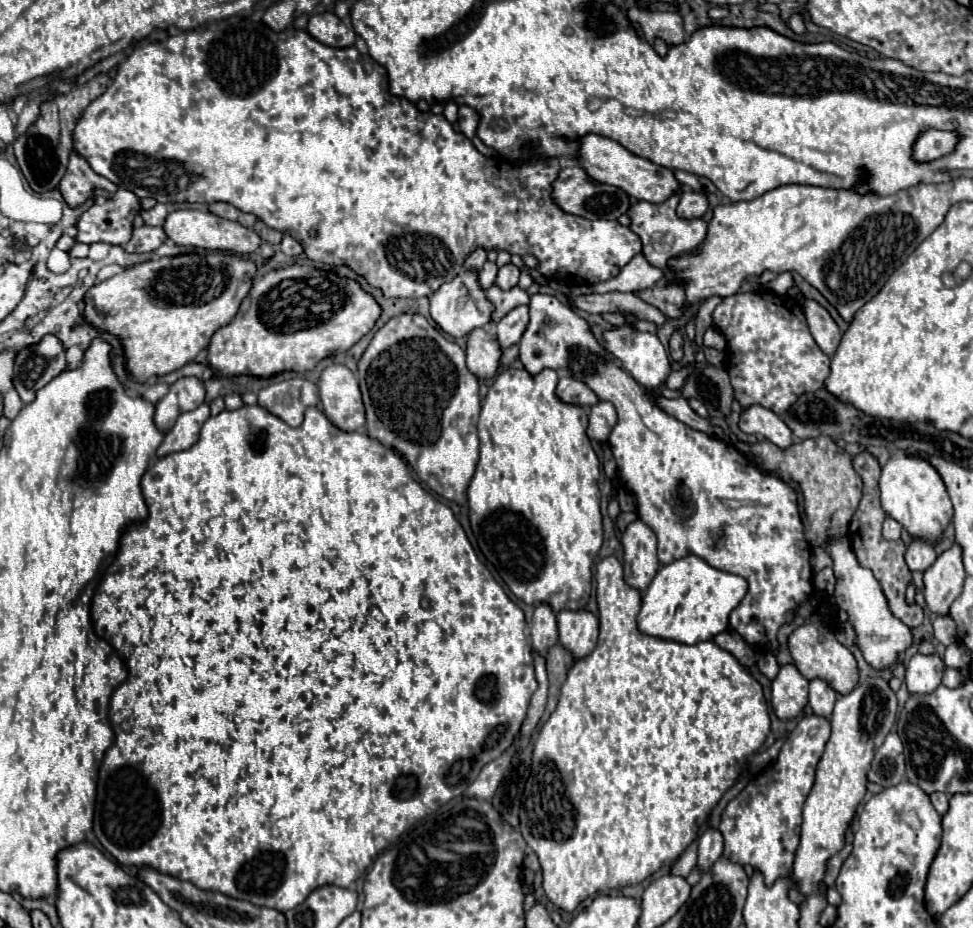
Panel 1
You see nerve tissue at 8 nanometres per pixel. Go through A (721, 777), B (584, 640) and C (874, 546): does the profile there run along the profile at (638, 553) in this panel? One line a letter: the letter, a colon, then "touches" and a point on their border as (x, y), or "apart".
A: touches (626, 581)
B: apart
C: apart

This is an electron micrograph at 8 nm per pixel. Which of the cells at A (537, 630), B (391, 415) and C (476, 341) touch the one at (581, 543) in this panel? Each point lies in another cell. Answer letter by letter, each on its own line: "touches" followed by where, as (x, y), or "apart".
A: touches (548, 605)
B: touches (478, 451)
C: touches (495, 374)

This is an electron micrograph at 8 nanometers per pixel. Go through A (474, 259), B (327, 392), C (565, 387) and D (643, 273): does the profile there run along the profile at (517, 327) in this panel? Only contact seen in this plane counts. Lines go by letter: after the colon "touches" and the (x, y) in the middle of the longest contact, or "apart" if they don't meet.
A: apart
B: apart
C: apart
D: apart

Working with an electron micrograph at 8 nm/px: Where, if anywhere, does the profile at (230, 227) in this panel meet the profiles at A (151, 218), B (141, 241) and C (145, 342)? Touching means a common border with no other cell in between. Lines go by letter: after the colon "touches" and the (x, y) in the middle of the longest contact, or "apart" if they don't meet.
A: touches (166, 217)
B: touches (164, 232)
C: touches (230, 250)

